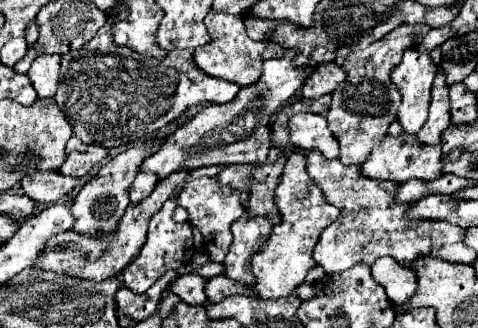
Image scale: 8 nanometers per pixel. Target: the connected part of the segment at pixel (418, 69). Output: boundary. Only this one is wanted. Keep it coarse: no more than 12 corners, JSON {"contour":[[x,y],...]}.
{"contour":[[414,48],[392,70],[398,122],[418,134],[438,66]]}

